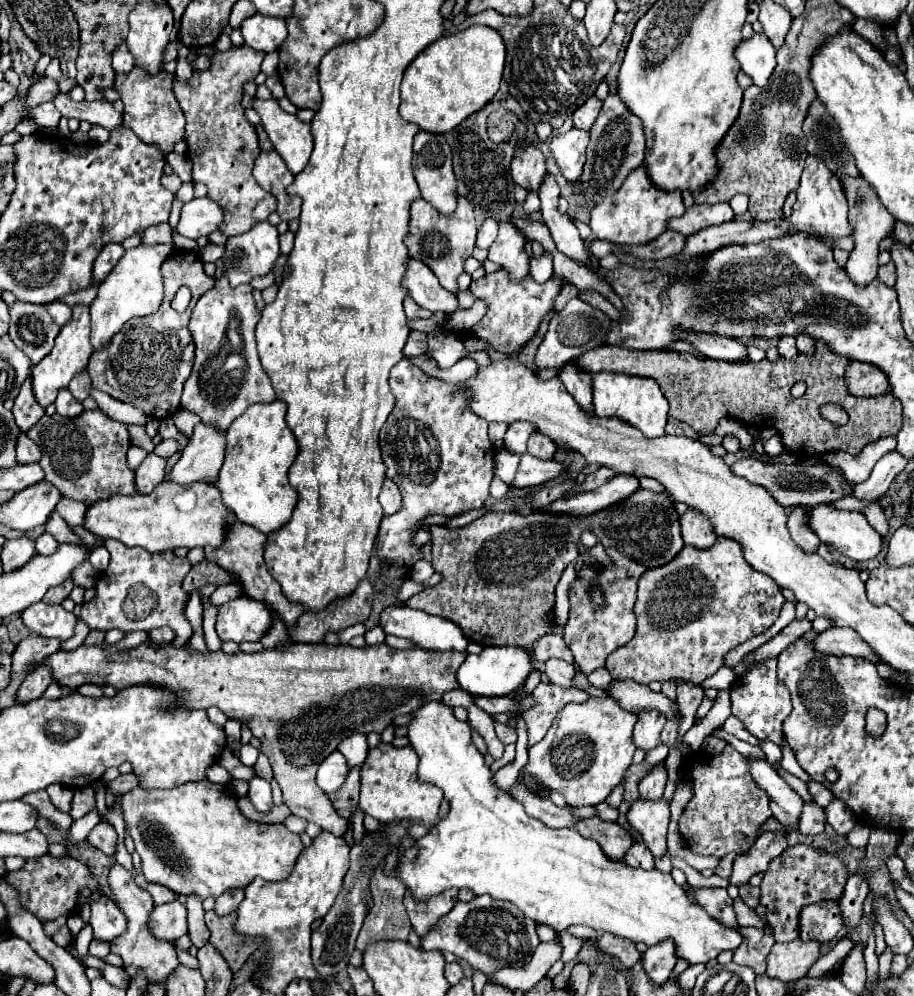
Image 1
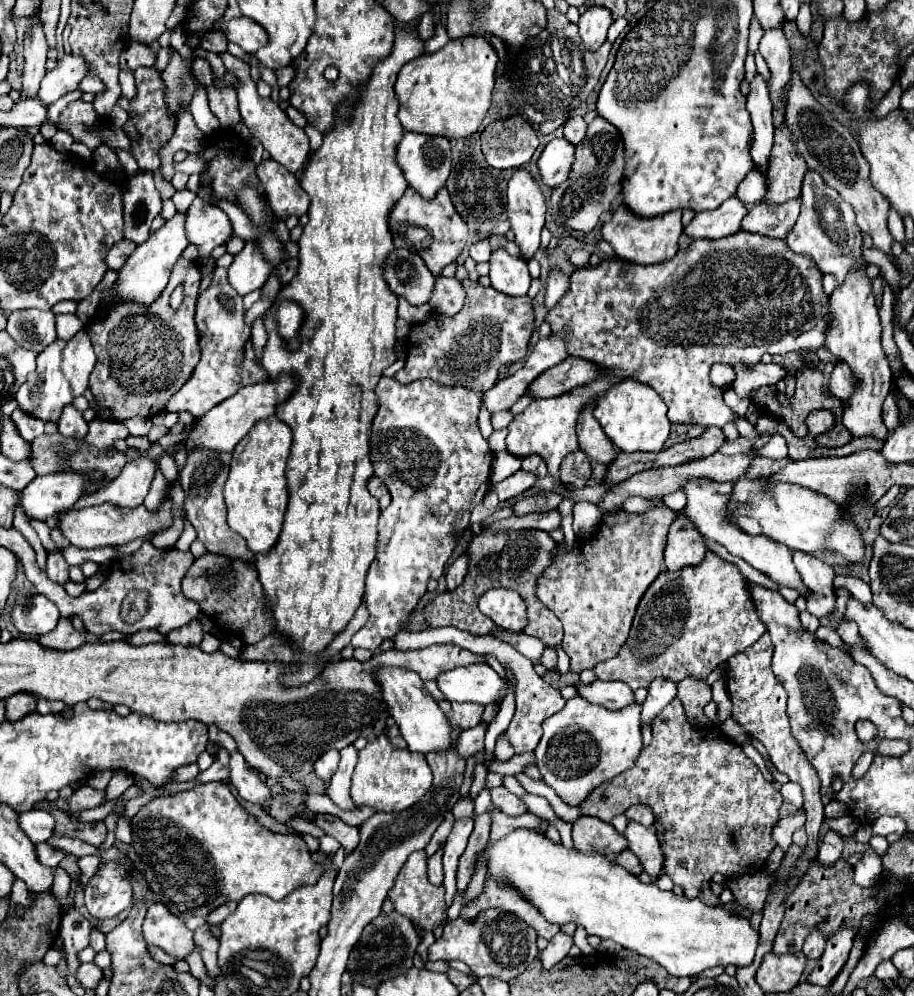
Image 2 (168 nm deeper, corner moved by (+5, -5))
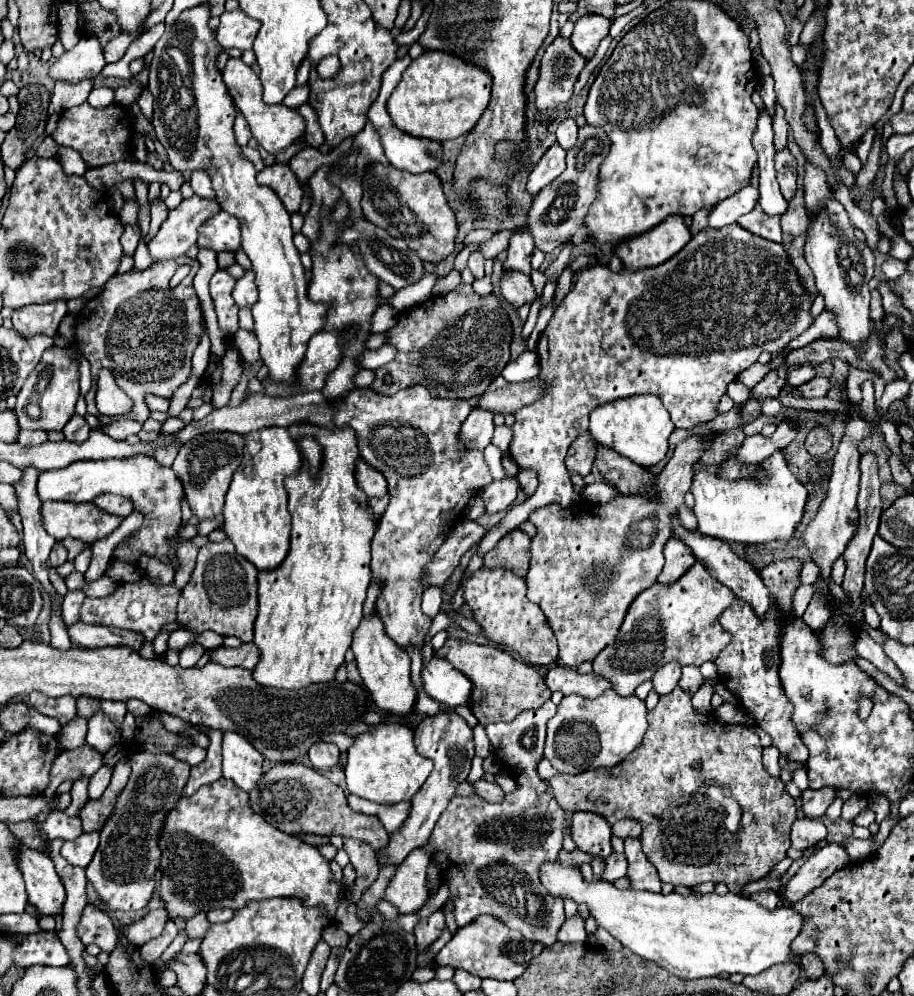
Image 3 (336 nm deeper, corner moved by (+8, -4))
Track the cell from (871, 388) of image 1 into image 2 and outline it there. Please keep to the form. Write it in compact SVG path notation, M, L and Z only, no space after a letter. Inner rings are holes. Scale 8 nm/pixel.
M843 362L835 364L835 370L829 376L827 388L835 398L841 398L841 400L847 400L851 396L853 384L851 384L851 374L847 372L847 364Z

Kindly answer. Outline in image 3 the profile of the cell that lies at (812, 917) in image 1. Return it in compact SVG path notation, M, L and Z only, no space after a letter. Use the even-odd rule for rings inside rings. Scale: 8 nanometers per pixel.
M804 953L802 955L802 969L810 979L816 979L824 973L824 965L820 963L820 959L816 959L816 955L812 953Z

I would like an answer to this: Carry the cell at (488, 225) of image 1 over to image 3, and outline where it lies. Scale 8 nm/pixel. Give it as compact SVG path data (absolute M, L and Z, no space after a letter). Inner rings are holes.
M474 251L468 259L468 269L472 271L472 275L478 279L478 277L484 277L484 255L480 255L480 251Z

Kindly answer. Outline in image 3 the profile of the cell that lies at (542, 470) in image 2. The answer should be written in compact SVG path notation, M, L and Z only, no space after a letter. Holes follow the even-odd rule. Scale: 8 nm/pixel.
M520 469L518 473L518 479L520 479L520 487L526 495L532 495L538 487L538 479L536 479L536 471L532 469Z

